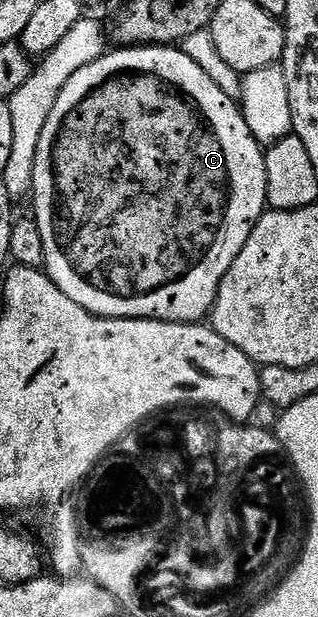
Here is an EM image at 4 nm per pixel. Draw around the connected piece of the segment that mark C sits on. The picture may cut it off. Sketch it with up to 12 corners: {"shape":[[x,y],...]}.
{"shape":[[172,45],[58,93],[30,200],[92,315],[200,323],[268,207]]}

